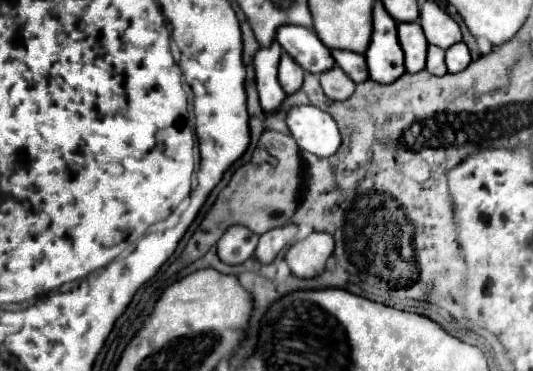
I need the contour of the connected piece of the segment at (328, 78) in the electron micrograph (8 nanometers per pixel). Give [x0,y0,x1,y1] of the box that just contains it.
[320,66,356,100]

